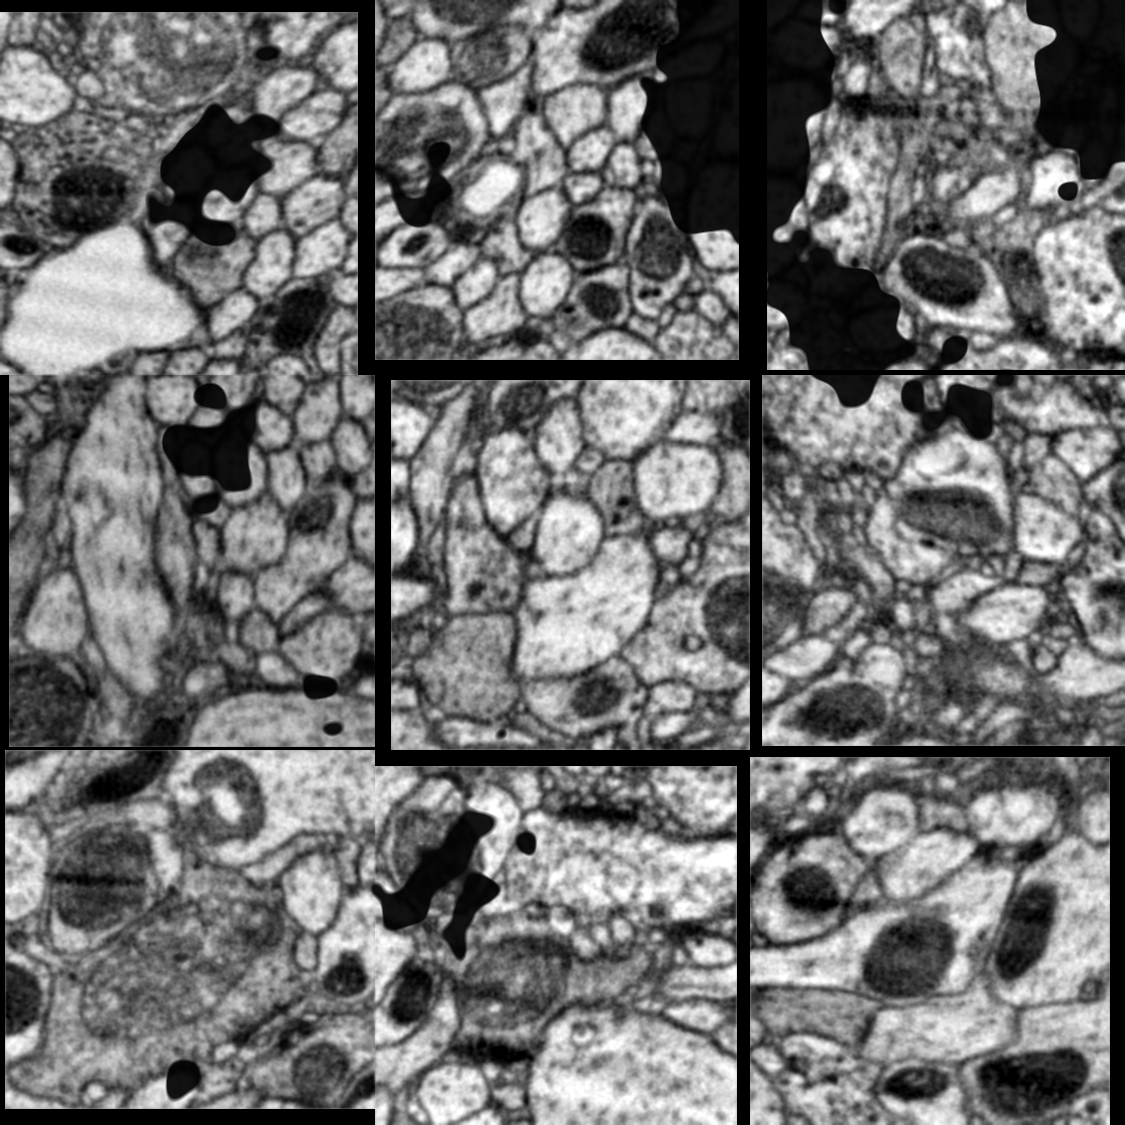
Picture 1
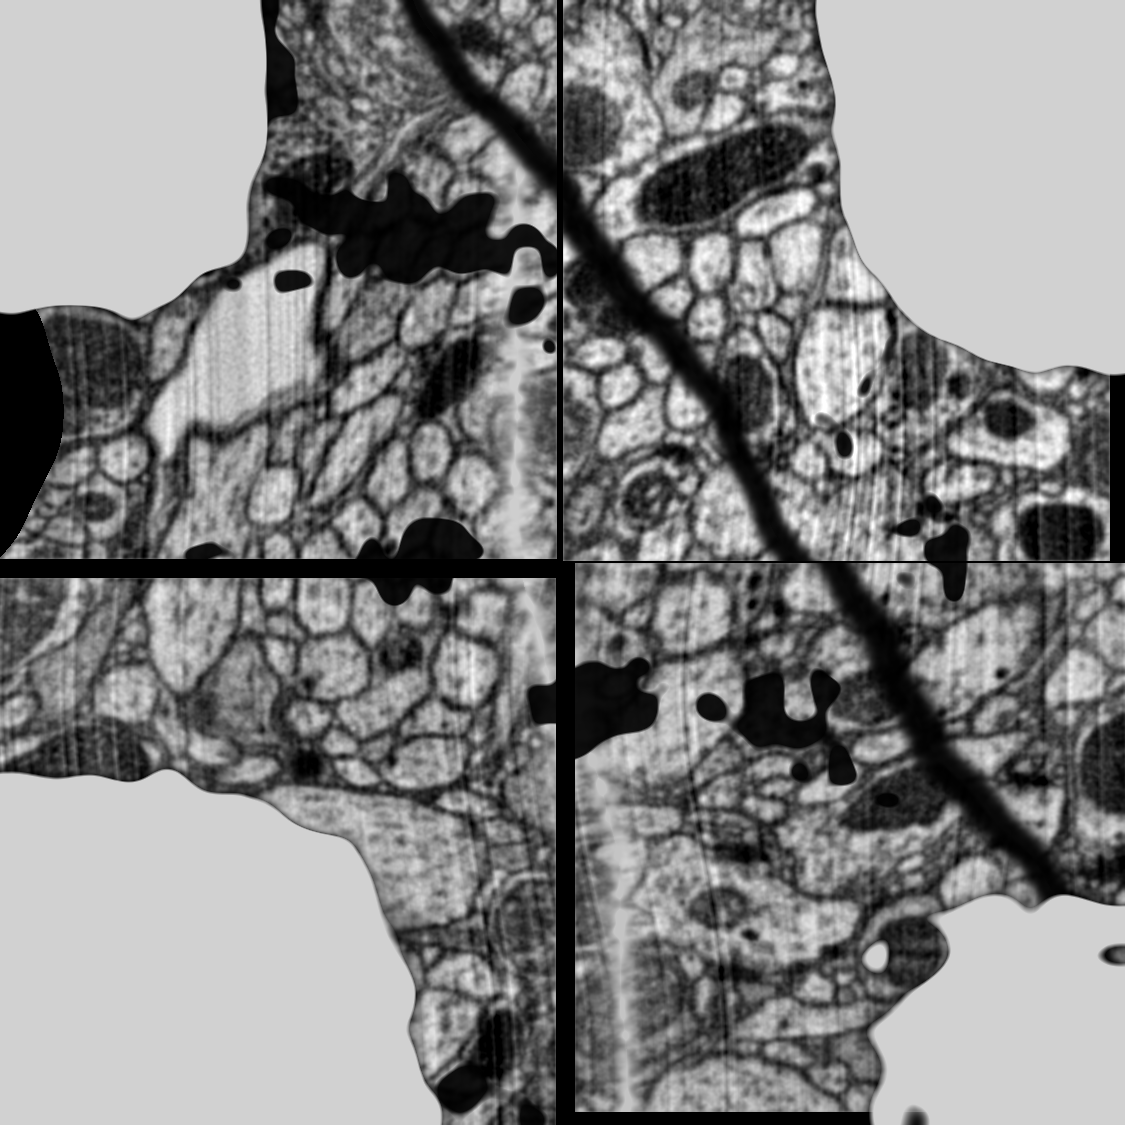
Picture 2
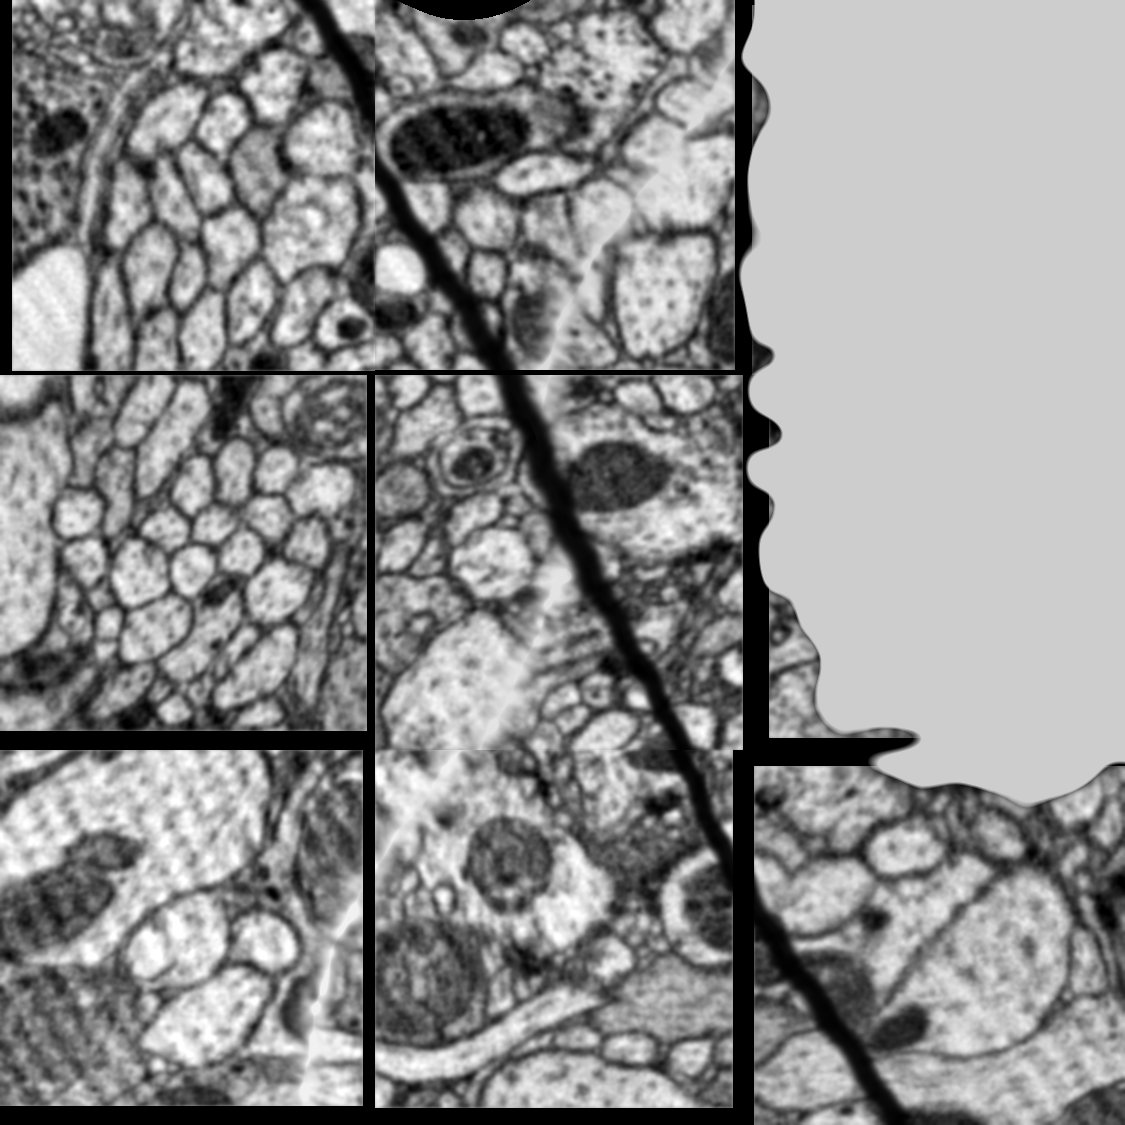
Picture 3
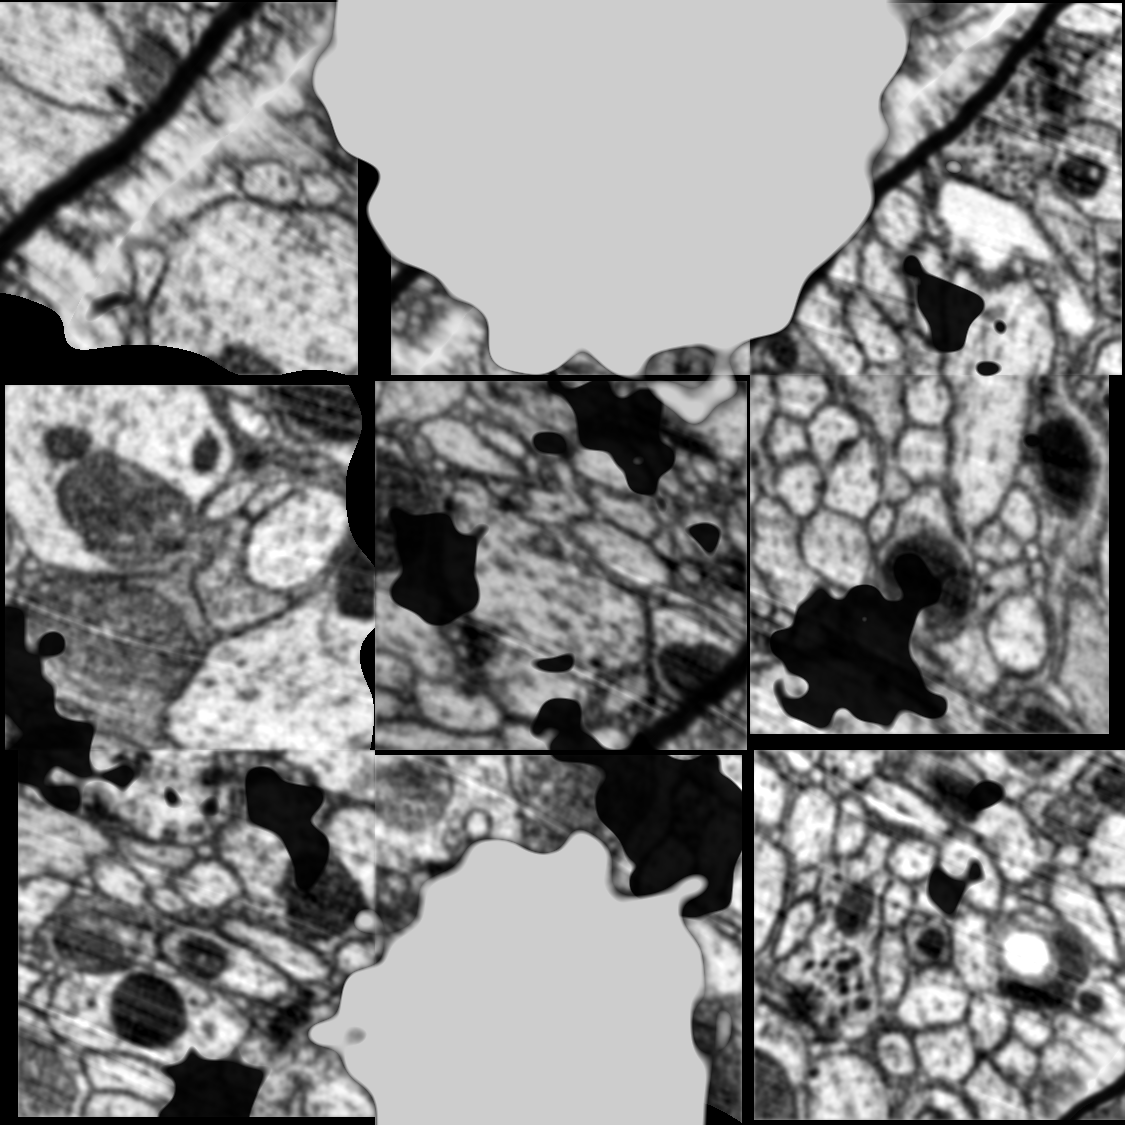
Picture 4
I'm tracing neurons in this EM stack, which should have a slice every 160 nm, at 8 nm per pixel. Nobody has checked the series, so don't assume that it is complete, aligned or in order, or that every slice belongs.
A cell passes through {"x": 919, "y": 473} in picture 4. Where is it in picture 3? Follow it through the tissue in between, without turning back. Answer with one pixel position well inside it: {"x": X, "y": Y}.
{"x": 87, "y": 557}

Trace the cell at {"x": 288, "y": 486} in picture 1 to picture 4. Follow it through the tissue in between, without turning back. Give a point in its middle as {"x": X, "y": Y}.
{"x": 799, "y": 487}

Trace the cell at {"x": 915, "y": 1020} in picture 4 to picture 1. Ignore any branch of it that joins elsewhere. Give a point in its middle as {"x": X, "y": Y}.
{"x": 541, "y": 218}

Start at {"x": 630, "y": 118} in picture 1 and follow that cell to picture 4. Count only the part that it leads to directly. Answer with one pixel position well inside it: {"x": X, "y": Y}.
{"x": 911, "y": 859}

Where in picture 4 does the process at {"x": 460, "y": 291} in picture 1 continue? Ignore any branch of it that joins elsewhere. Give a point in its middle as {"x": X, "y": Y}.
{"x": 1017, "y": 1063}

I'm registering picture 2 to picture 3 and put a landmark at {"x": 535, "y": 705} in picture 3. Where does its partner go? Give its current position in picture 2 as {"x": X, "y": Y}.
{"x": 739, "y": 778}

